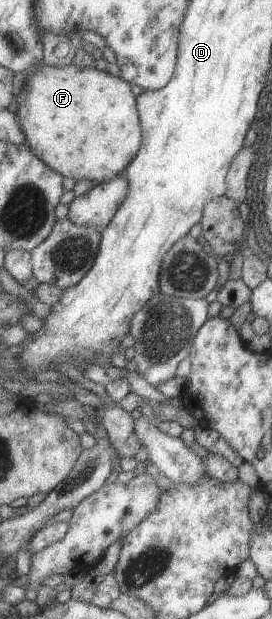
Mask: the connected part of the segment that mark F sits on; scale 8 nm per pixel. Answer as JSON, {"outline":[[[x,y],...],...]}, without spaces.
{"outline":[[[41,64],[27,75],[21,92],[16,96],[17,119],[25,131],[27,144],[49,167],[65,177],[77,181],[98,181],[103,183],[115,179],[131,165],[140,152],[144,140],[138,96],[133,87],[122,76],[115,77],[106,70],[93,67],[79,67],[69,64],[61,67]]]}

